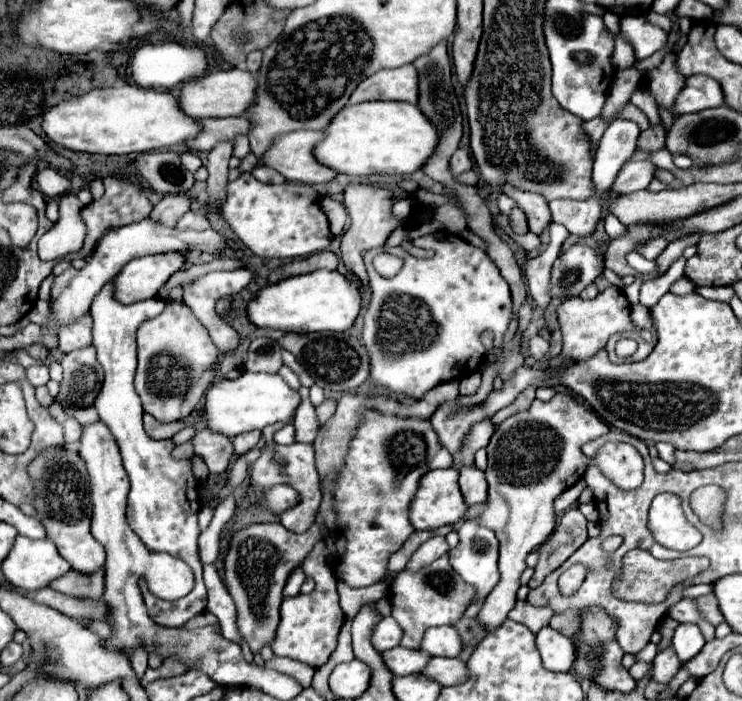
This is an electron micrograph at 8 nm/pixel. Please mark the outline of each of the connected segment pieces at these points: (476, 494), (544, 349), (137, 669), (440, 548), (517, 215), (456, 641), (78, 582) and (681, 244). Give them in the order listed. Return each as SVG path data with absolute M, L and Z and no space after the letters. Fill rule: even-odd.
M464 467L460 469L460 491L466 501L466 505L478 505L486 499L486 479L484 473L476 467Z
M534 335L534 337L530 337L530 355L534 357L534 359L544 359L546 357L546 353L548 353L548 341L544 341L540 335Z
M140 649L140 651L136 651L134 655L132 655L132 667L134 667L134 673L136 673L136 677L138 679L142 679L144 677L144 671L148 669L148 665L146 665L146 661L148 661L148 655Z
M432 537L432 539L428 539L426 543L422 543L418 547L418 551L412 555L412 559L410 559L406 569L420 569L420 565L424 567L424 565L432 563L434 559L446 555L448 551L450 551L450 545L446 543L444 537Z
M518 207L510 213L510 225L512 225L514 233L518 233L518 235L524 235L524 233L530 231L530 229L528 229L528 219L526 219L524 211L518 209Z
M430 627L424 633L420 649L432 657L458 657L462 641L454 627Z
M70 571L70 573L50 581L48 587L62 593L62 595L86 597L86 599L98 601L102 597L102 593L104 593L104 571L94 573L94 577Z
M690 233L690 235L682 235L682 237L678 237L678 239L670 241L670 245L664 249L664 253L656 259L660 275L668 269L668 265L670 265L676 257L680 257L680 255L682 255L682 251L684 251L686 247L696 245L696 243L700 241L700 237L702 237L702 235L698 235L698 233Z

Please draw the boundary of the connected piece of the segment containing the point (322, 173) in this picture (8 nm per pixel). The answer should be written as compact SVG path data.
M294 131L284 133L282 137L276 137L270 145L270 149L262 155L262 165L276 169L280 175L286 177L286 181L294 183L328 183L336 171L320 165L312 149L314 145L324 137L322 131Z

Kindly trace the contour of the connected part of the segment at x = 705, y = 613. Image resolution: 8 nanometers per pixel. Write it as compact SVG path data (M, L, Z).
M714 595L698 597L698 599L696 599L696 605L698 605L698 609L700 609L702 617L704 617L708 623L712 623L714 627L716 627L718 623L722 623L722 621L724 621L724 619L722 619L722 613L718 611L718 603L716 603Z

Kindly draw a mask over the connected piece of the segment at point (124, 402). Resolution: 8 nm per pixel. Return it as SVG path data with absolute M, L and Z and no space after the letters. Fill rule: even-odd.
M112 281L94 297L90 315L92 315L92 335L94 347L98 351L98 361L104 367L104 383L94 401L94 407L100 419L110 427L112 435L118 441L124 469L130 477L130 495L126 519L132 531L140 537L140 541L150 551L170 553L180 557L194 571L196 585L184 597L176 601L162 601L148 591L146 581L140 581L140 591L144 595L148 615L158 625L174 625L184 627L192 617L206 609L206 587L202 581L202 563L198 555L198 511L202 507L200 501L200 481L192 475L190 461L176 461L170 457L172 441L154 441L142 429L142 403L134 391L134 371L136 371L136 331L144 321L158 317L166 307L162 299L146 299L132 305L122 305L112 297Z

